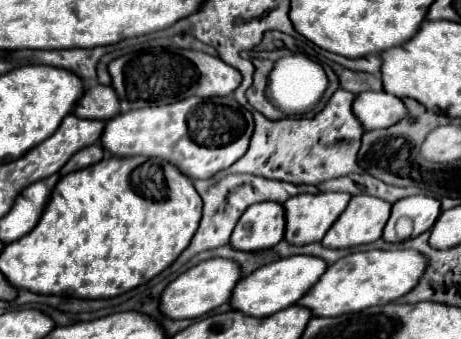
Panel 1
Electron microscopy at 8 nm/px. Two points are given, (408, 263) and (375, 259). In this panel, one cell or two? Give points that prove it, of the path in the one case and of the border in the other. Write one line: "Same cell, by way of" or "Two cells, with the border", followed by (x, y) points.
Same cell, by way of (392, 258)

